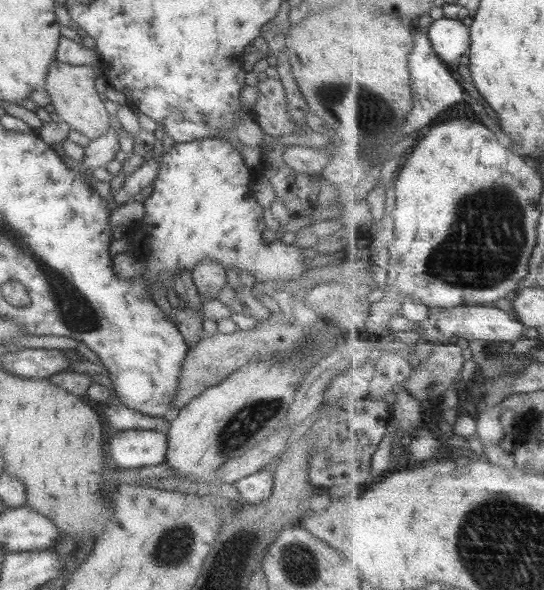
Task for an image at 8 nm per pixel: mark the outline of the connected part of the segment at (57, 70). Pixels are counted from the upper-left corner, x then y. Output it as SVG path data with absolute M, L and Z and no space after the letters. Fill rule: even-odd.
M55 59L49 66L44 87L51 95L51 101L59 119L69 123L71 129L82 133L85 142L97 139L107 132L111 124L111 115L103 104L104 97L96 89L99 80L96 78L94 66L71 65Z

